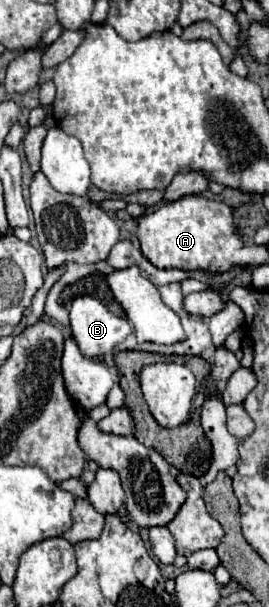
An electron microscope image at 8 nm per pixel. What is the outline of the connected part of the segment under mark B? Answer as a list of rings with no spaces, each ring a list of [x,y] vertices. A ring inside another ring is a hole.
[[[79,296],[69,310],[71,336],[87,358],[103,358],[127,338],[131,326],[125,318],[111,314],[99,300]]]

